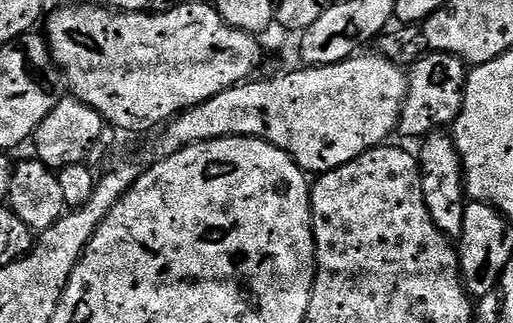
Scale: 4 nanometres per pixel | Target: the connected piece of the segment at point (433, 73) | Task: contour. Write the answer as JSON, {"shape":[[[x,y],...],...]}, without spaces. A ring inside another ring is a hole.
{"shape":[[[441,51],[421,54],[407,72],[408,92],[400,114],[399,134],[420,141],[441,129],[451,128],[464,104],[468,73],[464,60],[456,55]]]}

